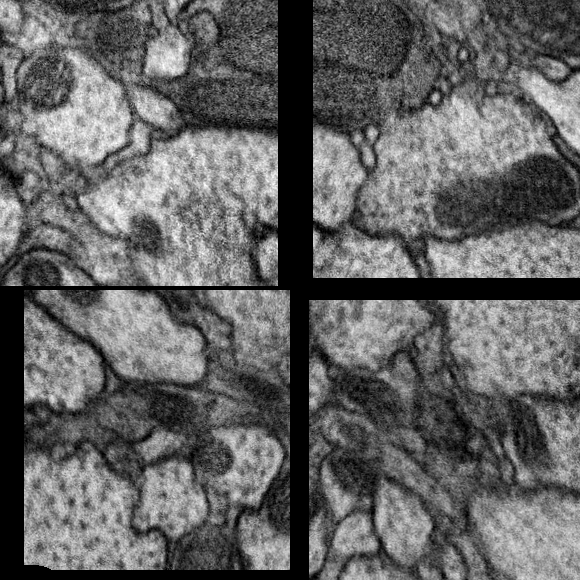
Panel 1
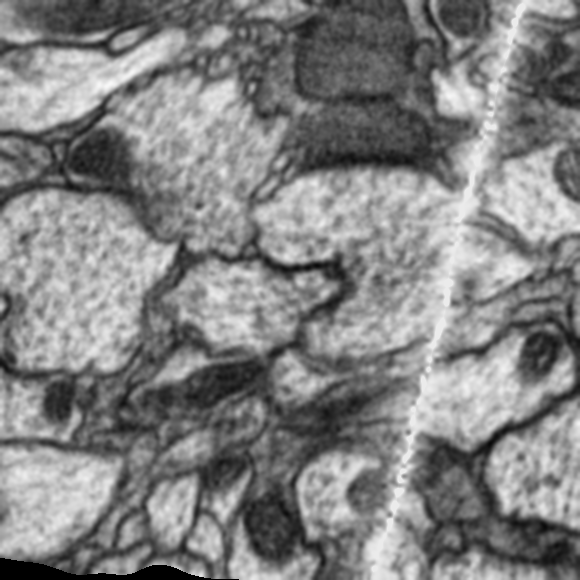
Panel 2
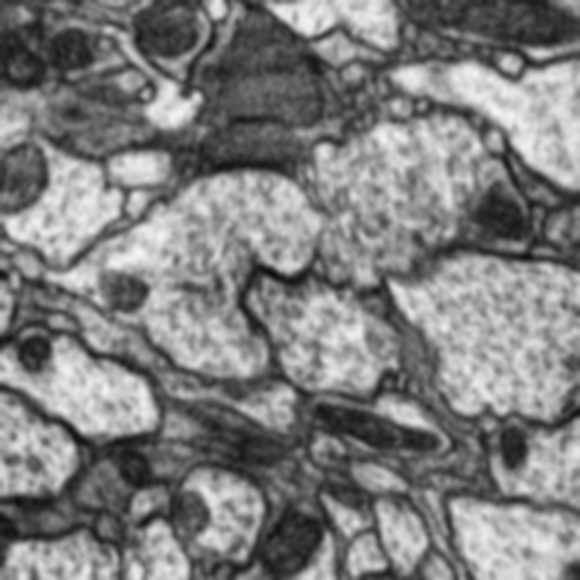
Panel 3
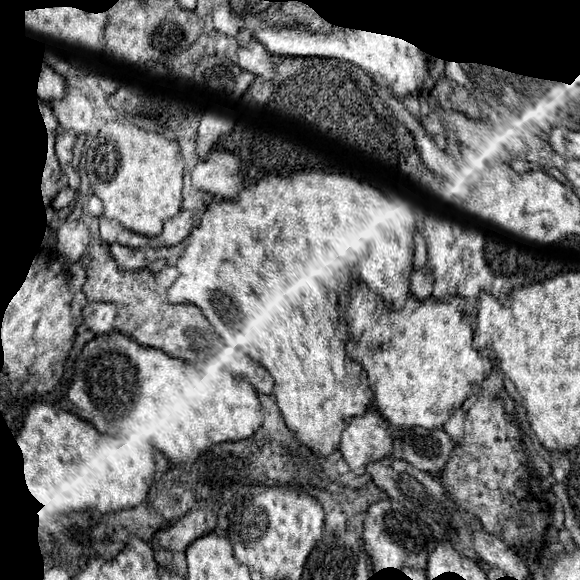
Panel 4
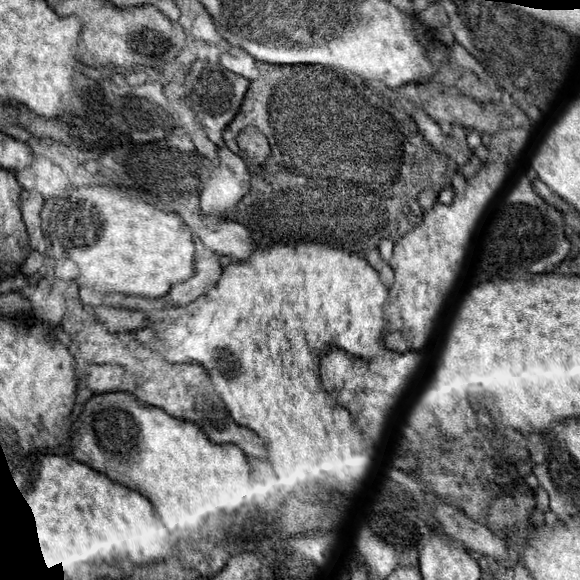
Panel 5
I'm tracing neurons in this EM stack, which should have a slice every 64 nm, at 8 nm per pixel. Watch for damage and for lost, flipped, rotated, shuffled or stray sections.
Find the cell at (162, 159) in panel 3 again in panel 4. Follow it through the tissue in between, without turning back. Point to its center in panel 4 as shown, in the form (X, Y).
(222, 176)

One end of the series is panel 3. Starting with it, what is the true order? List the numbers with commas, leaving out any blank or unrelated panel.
3, 2, 1, 5, 4

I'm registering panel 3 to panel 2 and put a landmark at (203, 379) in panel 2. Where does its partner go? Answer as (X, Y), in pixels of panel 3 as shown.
(379, 424)

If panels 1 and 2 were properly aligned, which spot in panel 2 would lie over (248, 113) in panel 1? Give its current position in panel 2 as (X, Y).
(369, 147)

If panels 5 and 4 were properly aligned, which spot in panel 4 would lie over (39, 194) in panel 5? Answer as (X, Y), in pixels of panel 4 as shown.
(73, 129)

